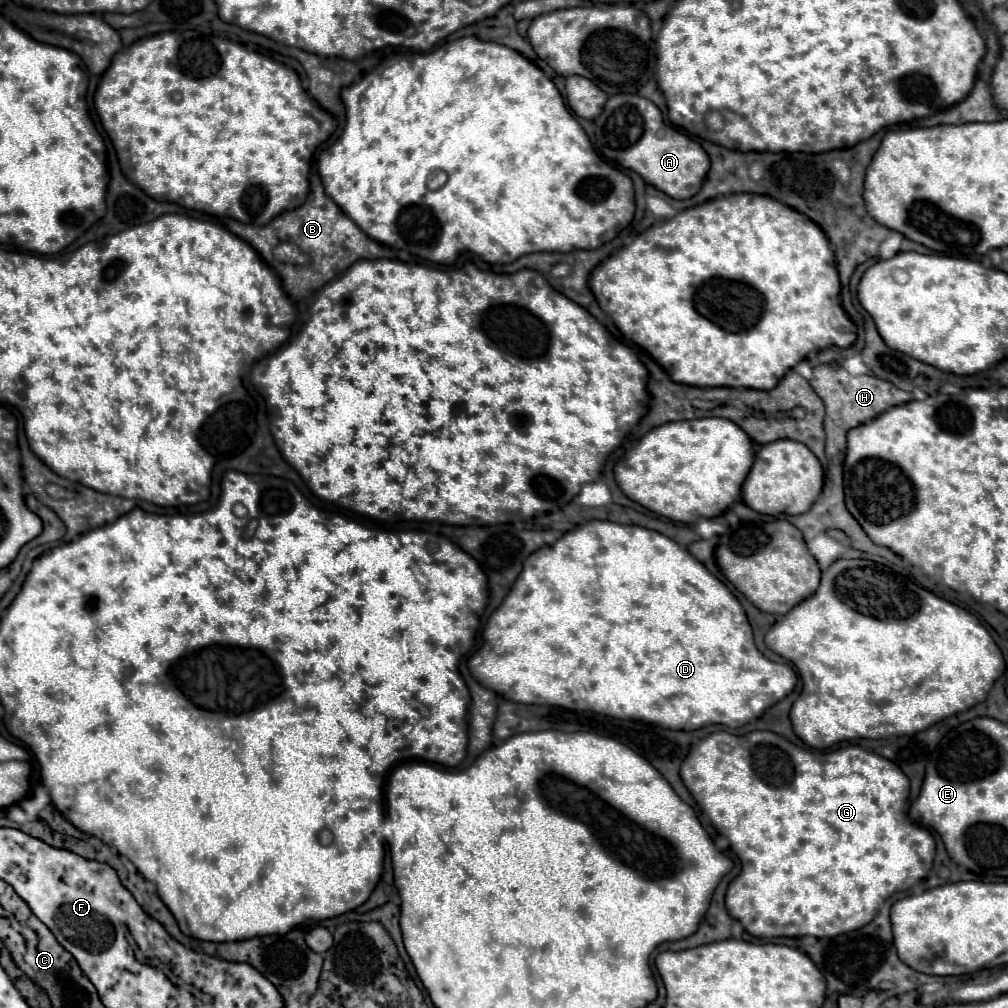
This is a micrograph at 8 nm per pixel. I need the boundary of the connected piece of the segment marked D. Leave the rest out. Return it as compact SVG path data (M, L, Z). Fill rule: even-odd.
M589 521L585 525L579 525L577 529L557 539L553 545L541 547L525 559L523 571L517 577L511 593L505 597L503 605L489 617L483 629L483 645L469 659L469 671L483 687L495 691L507 701L527 705L555 705L573 711L595 711L615 719L641 719L661 725L665 729L681 731L701 729L707 725L707 719L719 719L719 725L727 725L733 729L743 727L751 719L761 717L783 697L787 697L797 685L797 675L789 665L769 661L757 651L757 647L753 645L751 625L737 597L685 547L657 531L649 531L639 525L619 525L611 521Z

